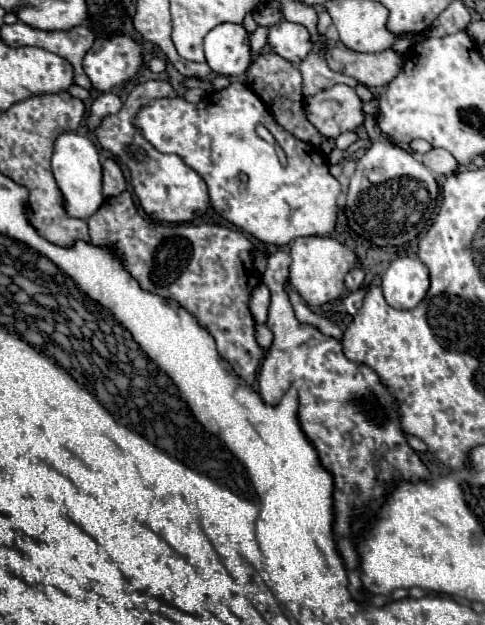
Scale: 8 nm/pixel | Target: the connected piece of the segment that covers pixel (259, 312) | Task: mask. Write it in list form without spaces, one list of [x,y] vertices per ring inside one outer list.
[[[258,284],[250,296],[250,310],[258,324],[266,322],[268,306],[270,306],[270,290],[266,288],[266,284]]]

